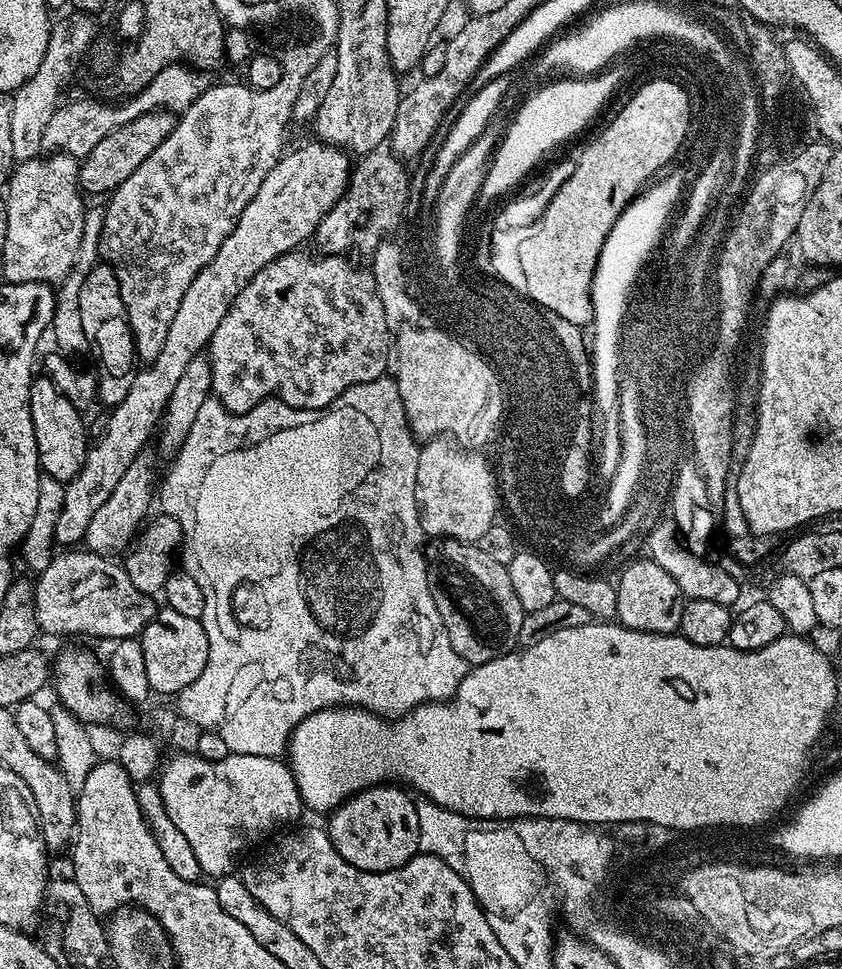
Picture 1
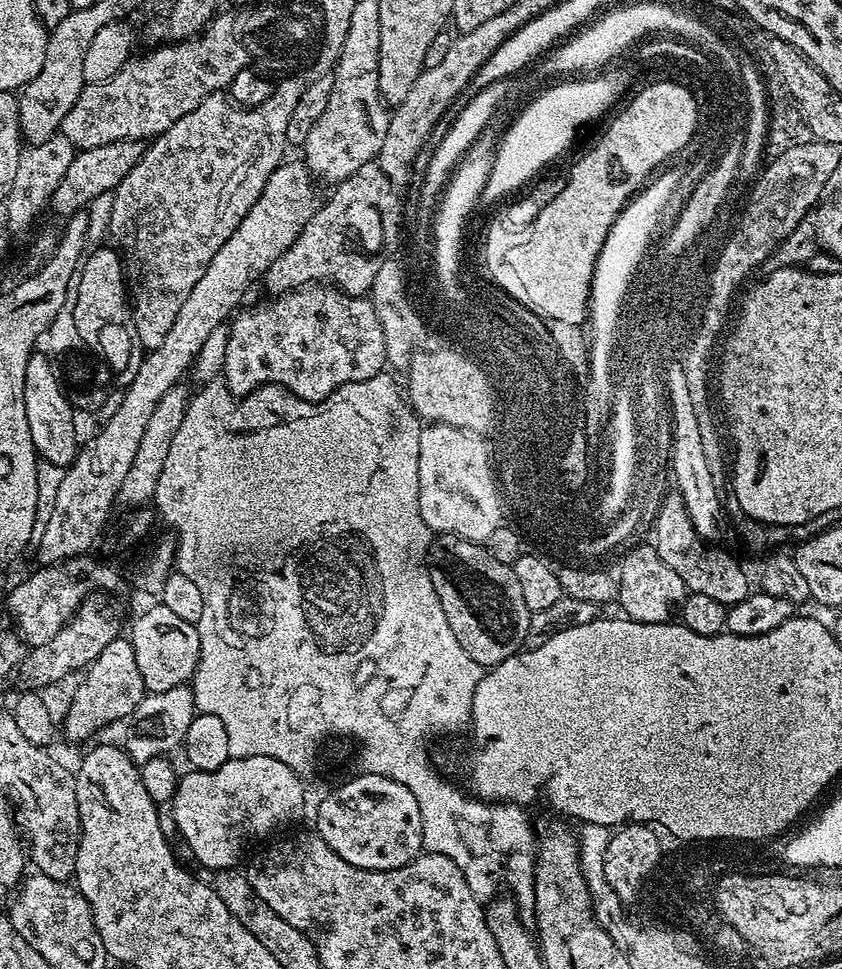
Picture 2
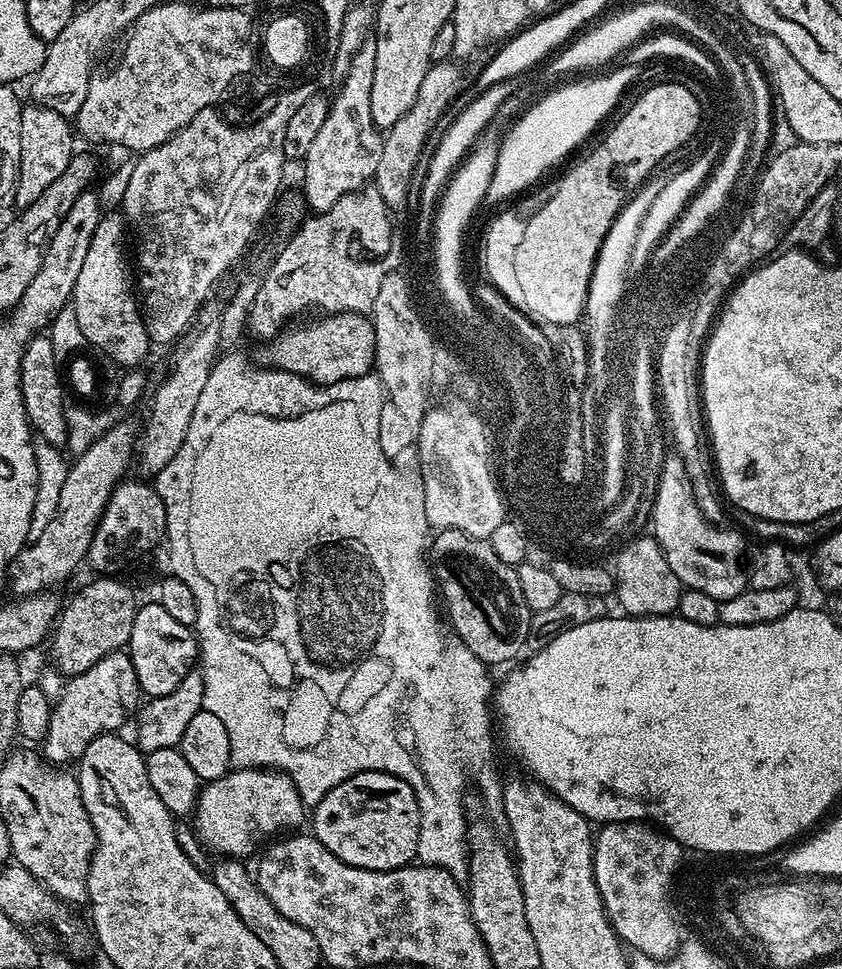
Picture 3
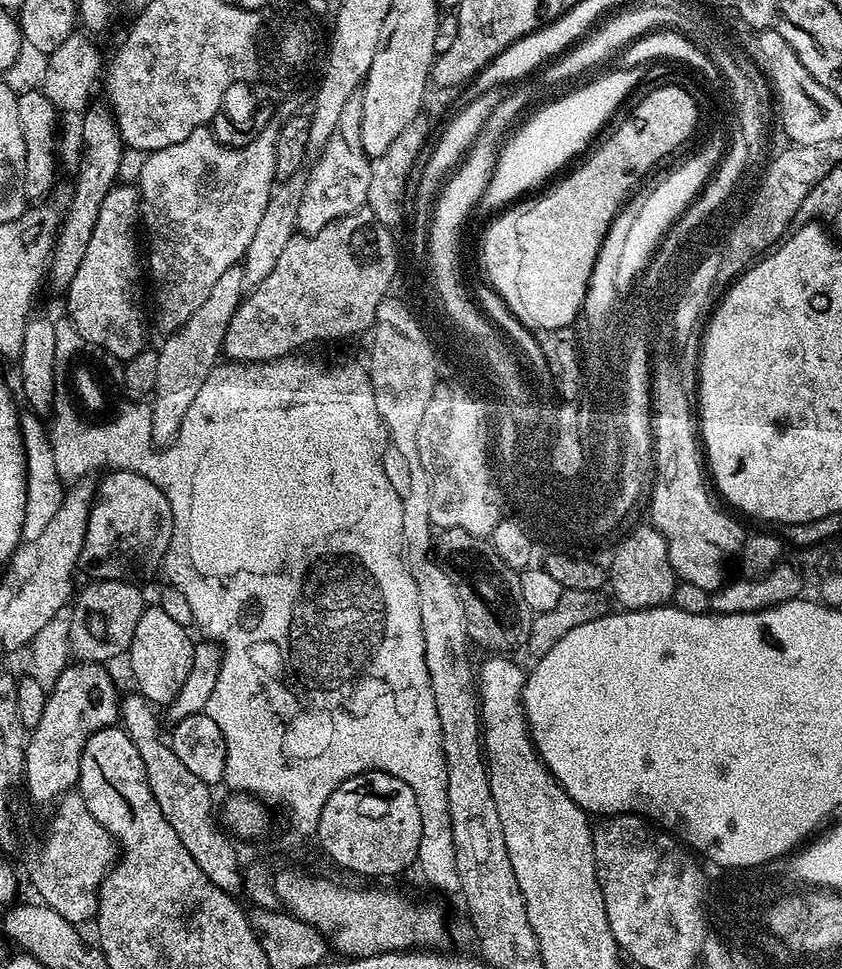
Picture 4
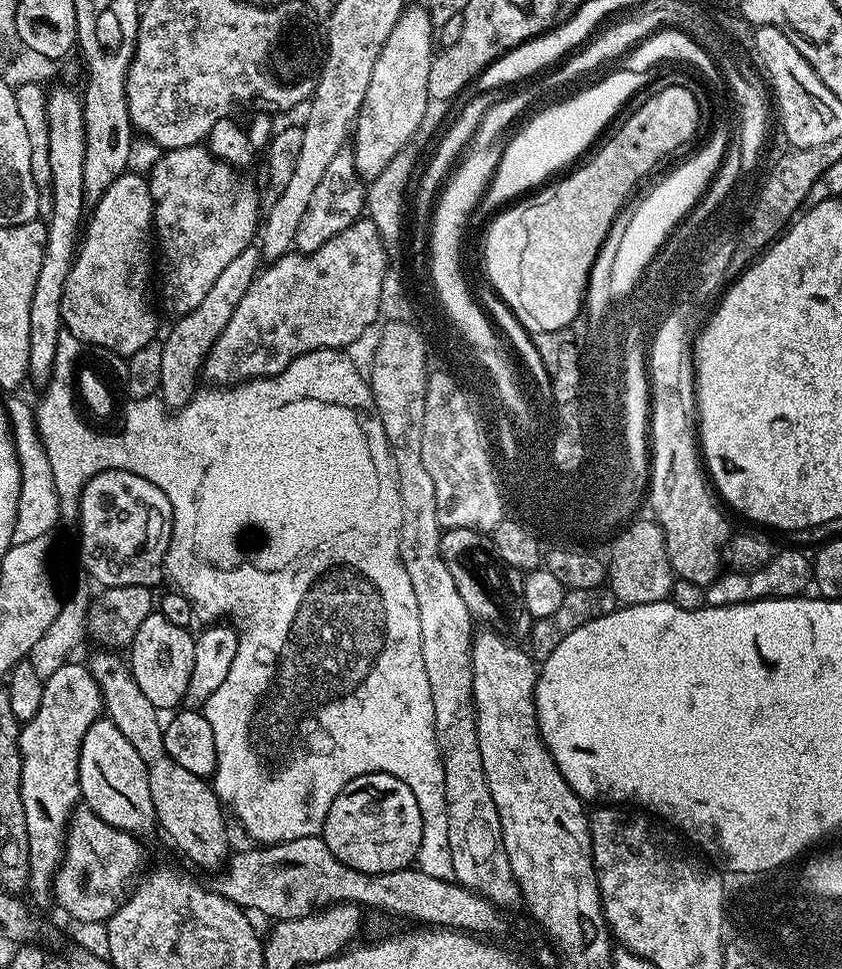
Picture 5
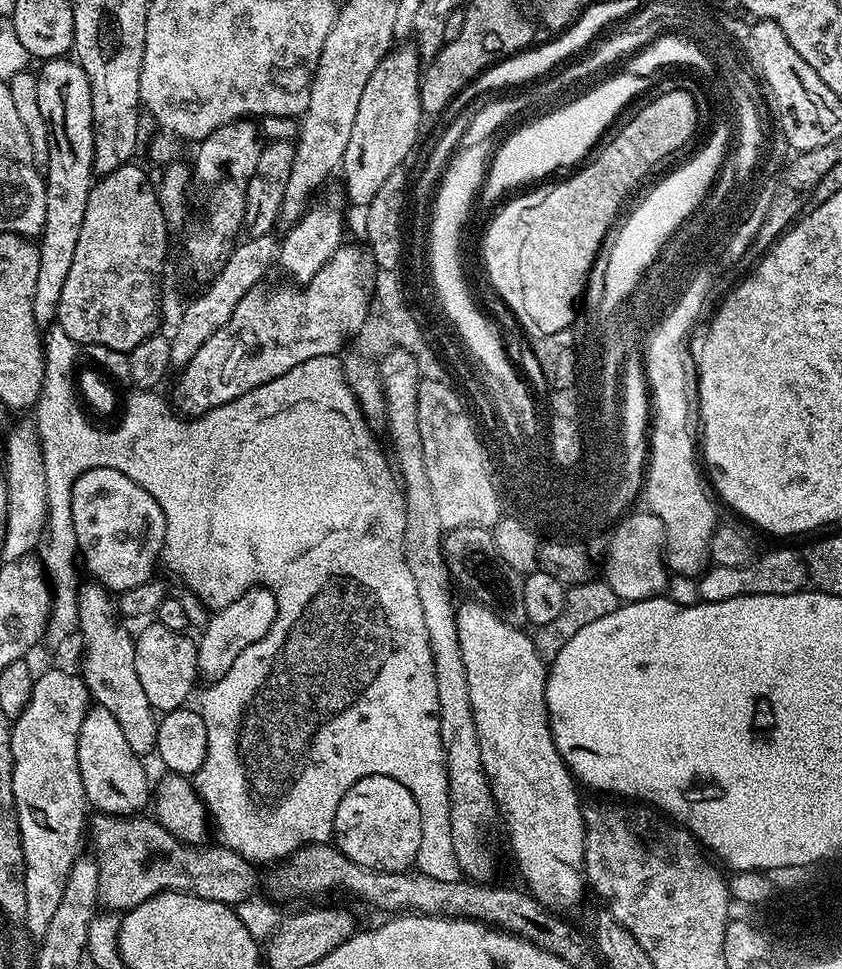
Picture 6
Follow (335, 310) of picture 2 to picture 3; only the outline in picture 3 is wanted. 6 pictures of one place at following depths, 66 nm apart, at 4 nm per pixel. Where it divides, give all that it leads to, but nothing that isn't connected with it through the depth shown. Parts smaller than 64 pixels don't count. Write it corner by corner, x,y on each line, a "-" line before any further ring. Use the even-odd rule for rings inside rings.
358,312
324,314
305,328
285,327
267,341
267,367
293,372
317,386
369,375
376,363
376,331
371,319

